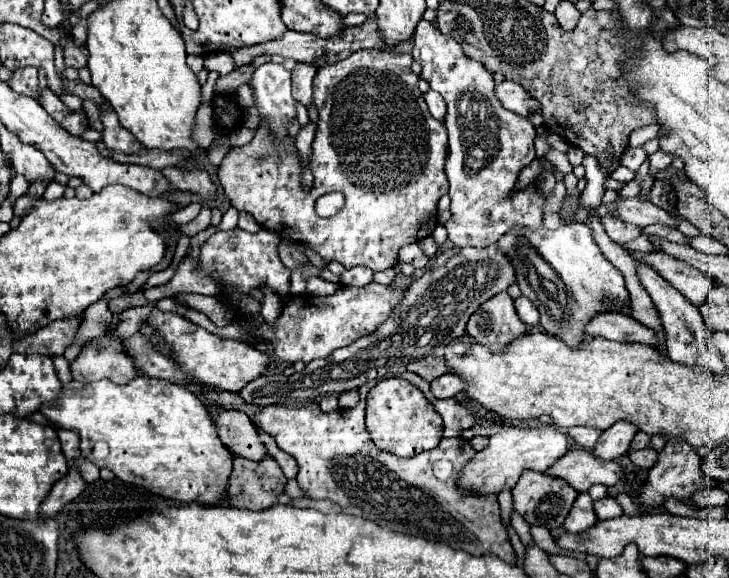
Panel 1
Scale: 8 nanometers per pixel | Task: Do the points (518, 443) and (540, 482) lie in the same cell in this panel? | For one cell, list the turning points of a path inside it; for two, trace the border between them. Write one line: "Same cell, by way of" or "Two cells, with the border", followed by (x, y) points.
Two cells, with the border (511, 489), (516, 485), (516, 482), (518, 482), (524, 470), (534, 469), (540, 472), (546, 472)

